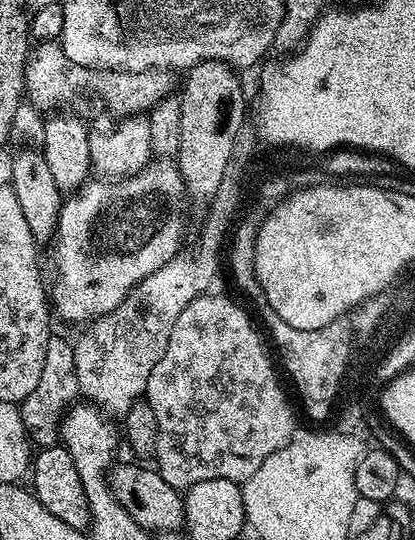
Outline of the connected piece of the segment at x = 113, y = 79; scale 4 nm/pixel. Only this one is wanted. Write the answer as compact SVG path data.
M41 41L36 47L38 48L35 51L34 49L31 51L30 59L26 63L26 86L24 90L29 103L42 112L65 109L62 108L65 104L72 103L77 96L84 95L89 88L102 99L103 106L106 107L108 111L115 112L115 117L118 118L125 118L133 114L149 113L155 104L160 103L162 99L171 95L171 73L169 71L151 70L148 72L123 72L121 70L95 70L93 68L85 68L69 60L69 58L62 53L61 47L53 41Z

